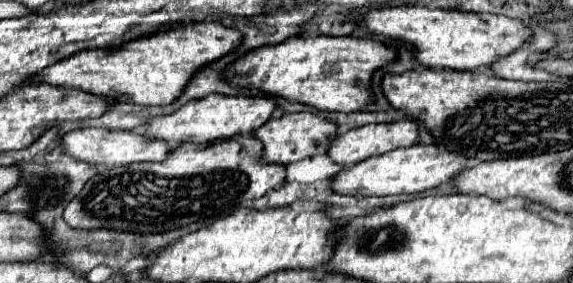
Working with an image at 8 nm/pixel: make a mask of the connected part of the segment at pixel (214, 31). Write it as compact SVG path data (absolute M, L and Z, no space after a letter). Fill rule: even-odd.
M219 21L189 23L187 27L173 27L171 31L161 31L147 39L135 39L125 43L119 51L101 51L89 49L69 59L59 61L43 69L37 77L43 83L57 87L79 87L87 93L103 95L111 101L127 99L137 105L169 105L179 99L193 79L193 75L207 67L209 63L225 57L237 49L243 41L243 33L225 27Z

